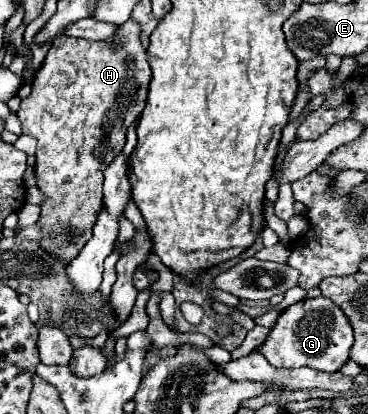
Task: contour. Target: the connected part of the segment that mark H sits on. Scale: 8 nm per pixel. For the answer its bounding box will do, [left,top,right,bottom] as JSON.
[18,20,150,260]

